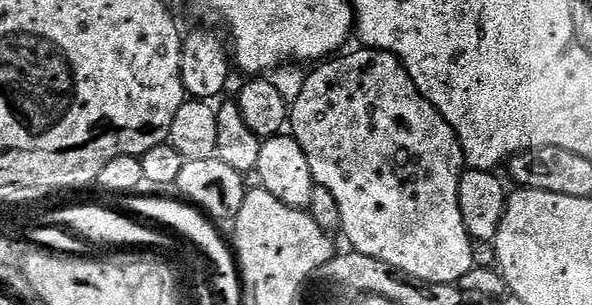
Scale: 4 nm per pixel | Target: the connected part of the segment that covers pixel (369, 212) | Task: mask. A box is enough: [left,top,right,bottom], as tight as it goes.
[289,48,474,284]

